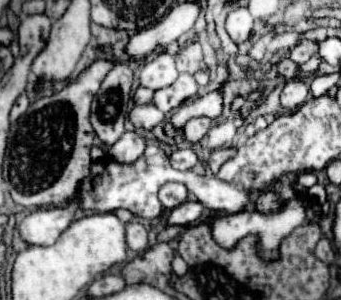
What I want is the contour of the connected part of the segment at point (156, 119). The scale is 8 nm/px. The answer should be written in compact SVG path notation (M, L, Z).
M135 105L129 113L129 121L135 125L137 131L149 131L163 119L165 115L155 105Z

